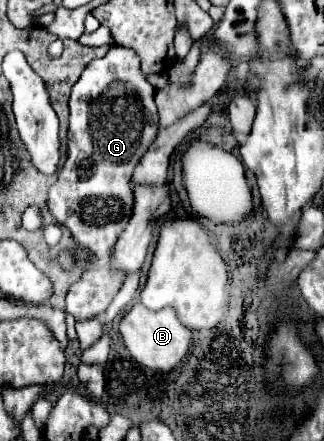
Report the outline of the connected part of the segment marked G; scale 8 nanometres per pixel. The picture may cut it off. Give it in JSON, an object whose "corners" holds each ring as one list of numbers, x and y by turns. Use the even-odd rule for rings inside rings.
{"corners":[[113,46,103,58,93,60,75,82,69,108,69,154,63,170,59,172,57,182,49,190,49,210,57,218,57,222,71,230,73,238,89,246,91,252,97,252,97,260,85,270,81,280,73,284,66,295,66,312,76,321,85,321,105,313,115,294,121,290,125,282,125,272,115,270,111,266,113,246,117,244,121,232,125,230,131,214,133,214,133,190,131,190,131,174,149,146,155,142,159,132,159,116,155,106,155,88,149,84,147,76,141,72,139,56,133,50]]}

